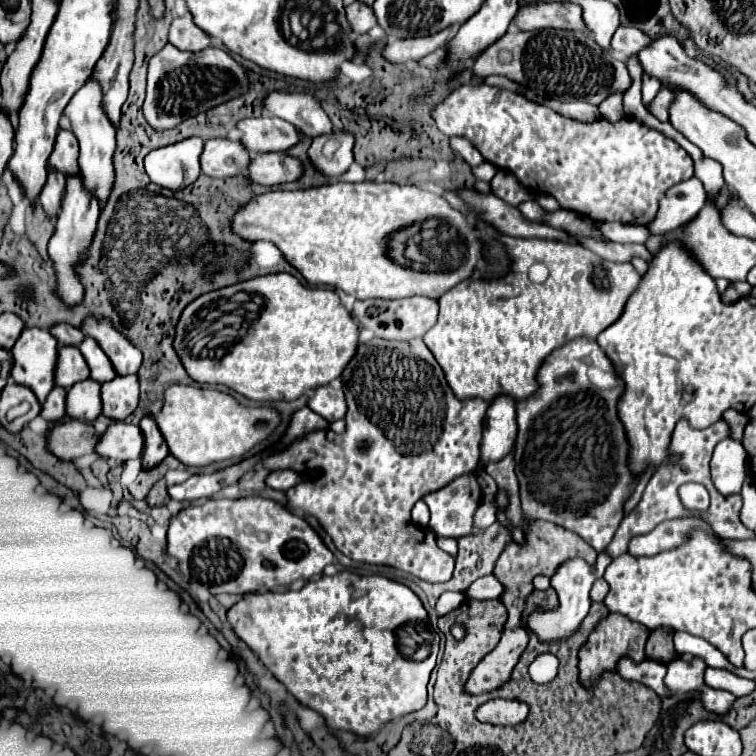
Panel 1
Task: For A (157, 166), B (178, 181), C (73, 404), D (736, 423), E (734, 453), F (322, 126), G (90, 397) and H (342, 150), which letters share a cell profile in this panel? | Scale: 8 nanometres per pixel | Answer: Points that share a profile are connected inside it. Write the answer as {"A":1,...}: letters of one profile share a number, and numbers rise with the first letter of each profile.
{"A":1,"B":1,"C":2,"D":3,"E":4,"F":5,"G":2,"H":6}

